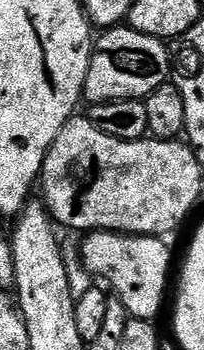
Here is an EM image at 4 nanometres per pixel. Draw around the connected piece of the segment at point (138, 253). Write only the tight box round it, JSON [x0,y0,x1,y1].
[83,231,171,319]

